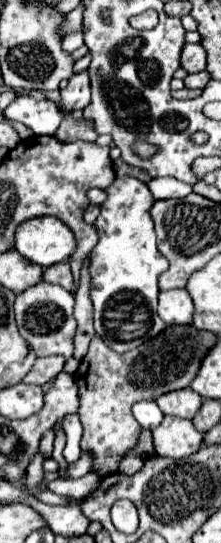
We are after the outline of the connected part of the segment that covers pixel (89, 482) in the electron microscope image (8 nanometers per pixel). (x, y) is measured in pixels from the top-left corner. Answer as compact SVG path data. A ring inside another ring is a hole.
M90 471L82 479L74 479L74 481L54 479L48 483L48 489L58 495L70 495L74 499L82 499L82 495L88 495L90 491L94 491L94 487L98 487L98 483L100 483L100 475Z

